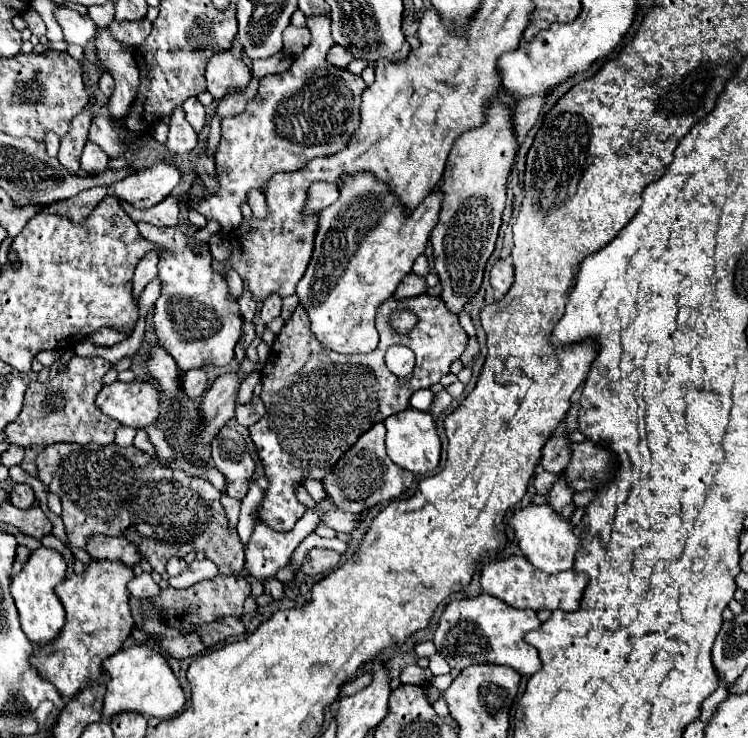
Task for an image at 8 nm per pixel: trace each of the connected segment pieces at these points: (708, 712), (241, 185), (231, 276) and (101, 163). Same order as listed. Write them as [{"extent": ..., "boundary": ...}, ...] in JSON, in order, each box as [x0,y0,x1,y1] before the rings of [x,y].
[{"extent":[699,687,729,722],"boundary":[[[719,687],[713,695],[709,695],[709,697],[703,701],[703,707],[701,707],[701,715],[699,715],[699,719],[704,722],[709,721],[711,715],[715,713],[715,707],[717,707],[727,695],[729,695],[729,693],[725,691],[725,687]]]},{"extent":[181,17,365,231],"boundary":[[[307,17],[307,27],[311,29],[311,45],[295,57],[295,63],[285,73],[267,75],[259,81],[259,93],[247,103],[245,113],[235,117],[225,117],[221,121],[221,143],[217,147],[217,191],[209,191],[207,187],[201,189],[201,203],[191,203],[193,189],[189,189],[181,199],[185,201],[187,209],[195,209],[209,221],[221,223],[225,231],[231,231],[239,227],[241,223],[241,211],[239,205],[247,201],[247,191],[253,187],[263,187],[275,173],[281,171],[295,171],[299,165],[305,165],[307,161],[323,155],[331,155],[335,151],[341,151],[347,141],[351,139],[353,129],[359,125],[359,105],[361,105],[361,93],[365,91],[365,81],[359,75],[353,75],[347,69],[331,67],[325,61],[327,51],[333,47],[331,37],[331,17]]]},{"extent":[226,269,243,300],"boundary":[[[229,269],[226,273],[226,280],[228,280],[227,283],[230,288],[230,297],[238,300],[243,293],[243,281],[241,277],[235,271]]]},{"extent":[81,141,109,175],"boundary":[[[87,141],[81,155],[81,169],[89,175],[101,175],[109,169],[109,157],[99,147],[95,147],[95,143]]]}]

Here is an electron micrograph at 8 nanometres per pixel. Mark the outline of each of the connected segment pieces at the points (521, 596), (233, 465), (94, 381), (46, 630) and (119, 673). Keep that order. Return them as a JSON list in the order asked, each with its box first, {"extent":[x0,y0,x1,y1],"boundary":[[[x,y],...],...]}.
[{"extent":[481,555,587,611],"boundary":[[[513,555],[513,557],[503,559],[503,561],[493,561],[493,563],[485,565],[481,571],[483,593],[497,597],[497,599],[501,599],[507,605],[517,607],[517,609],[577,611],[585,585],[587,585],[587,577],[583,577],[583,573],[563,571],[557,575],[547,575],[543,571],[535,571],[533,565],[523,555],[519,555],[519,557]]]},{"extent":[211,427,255,501],"boundary":[[[221,427],[211,443],[211,453],[215,467],[229,479],[227,495],[241,501],[247,495],[247,485],[255,471],[255,461],[241,433],[229,427]]]},{"extent":[5,357,119,447],"boundary":[[[71,357],[63,373],[53,373],[51,379],[45,383],[33,381],[25,393],[25,403],[21,413],[5,429],[7,441],[23,443],[23,447],[27,445],[47,447],[53,443],[79,443],[79,445],[113,443],[115,429],[119,427],[119,423],[103,415],[95,405],[95,397],[103,387],[101,377],[109,369],[111,369],[111,363],[101,357],[91,357],[91,359]]]},{"extent":[11,547,67,647],"boundary":[[[39,547],[37,551],[31,553],[23,571],[11,583],[11,595],[15,599],[15,607],[21,617],[21,629],[35,647],[53,641],[65,625],[65,609],[59,597],[55,595],[55,587],[65,579],[65,575],[67,575],[67,563],[63,555],[53,549]]]},{"extent":[103,645,185,719],"boundary":[[[133,645],[129,649],[121,649],[115,655],[111,655],[103,663],[105,671],[109,673],[107,681],[107,693],[105,693],[105,707],[103,707],[103,717],[111,719],[117,713],[123,711],[137,711],[143,717],[157,717],[157,719],[167,719],[179,713],[185,707],[185,693],[171,671],[167,659],[153,647],[147,645]]]}]

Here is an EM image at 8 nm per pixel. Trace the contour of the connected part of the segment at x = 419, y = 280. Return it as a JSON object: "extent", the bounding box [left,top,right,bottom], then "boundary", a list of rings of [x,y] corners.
{"extent":[395,273,427,299],"boundary":[[[409,273],[397,287],[395,291],[395,299],[409,299],[409,297],[417,297],[417,295],[423,295],[427,291],[427,283],[423,277],[415,275],[415,273]]]}

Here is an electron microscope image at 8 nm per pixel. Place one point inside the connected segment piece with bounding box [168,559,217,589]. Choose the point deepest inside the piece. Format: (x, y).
(198, 570)

